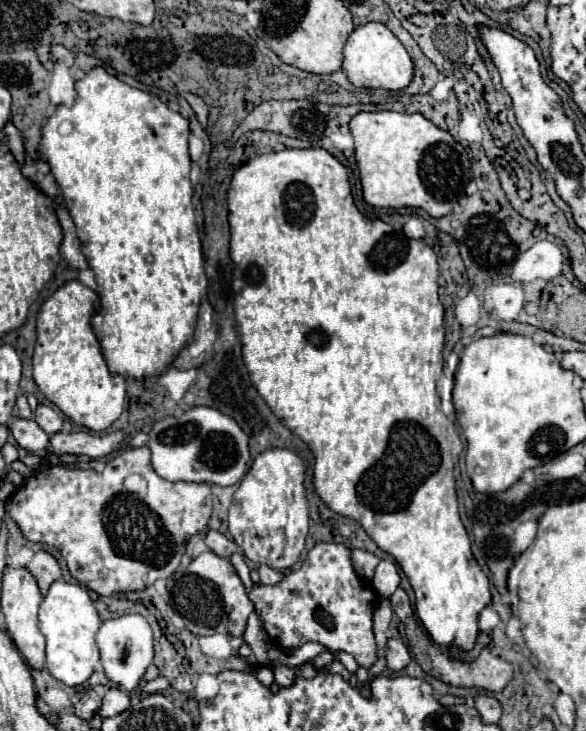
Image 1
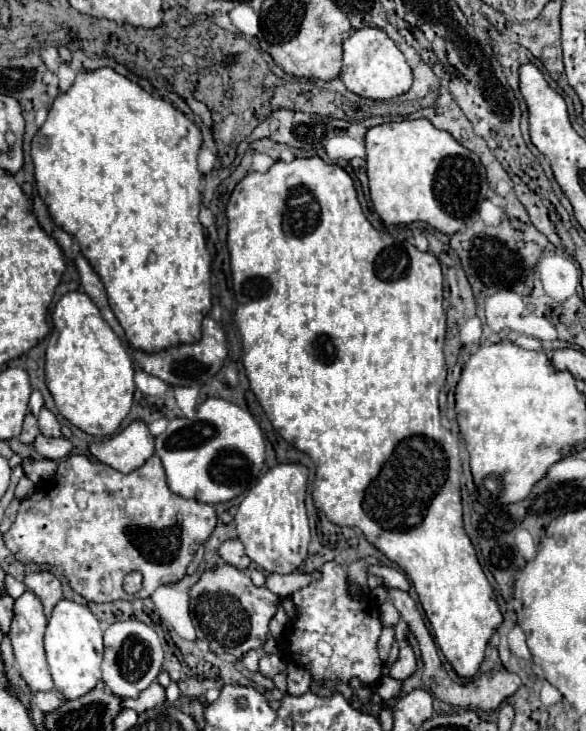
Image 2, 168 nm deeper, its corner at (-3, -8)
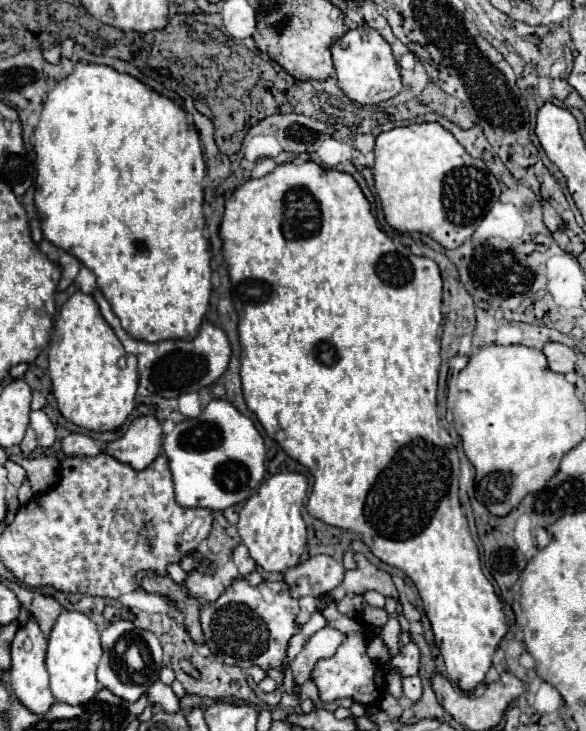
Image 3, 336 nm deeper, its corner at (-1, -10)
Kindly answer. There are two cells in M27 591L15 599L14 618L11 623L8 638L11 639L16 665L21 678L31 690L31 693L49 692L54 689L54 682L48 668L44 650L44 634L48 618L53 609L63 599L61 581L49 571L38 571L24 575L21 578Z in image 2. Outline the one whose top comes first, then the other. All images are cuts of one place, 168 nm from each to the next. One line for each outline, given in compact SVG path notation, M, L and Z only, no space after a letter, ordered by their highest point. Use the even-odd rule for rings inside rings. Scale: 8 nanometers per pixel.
M38 571L24 575L21 578L25 587L33 592L44 606L44 613L48 619L53 609L63 599L61 581L49 571Z
M29 589L21 597L15 599L14 618L8 638L11 639L16 665L21 678L23 678L32 694L36 692L49 692L54 689L54 682L48 668L44 650L44 634L47 621L41 600L33 592L30 592Z

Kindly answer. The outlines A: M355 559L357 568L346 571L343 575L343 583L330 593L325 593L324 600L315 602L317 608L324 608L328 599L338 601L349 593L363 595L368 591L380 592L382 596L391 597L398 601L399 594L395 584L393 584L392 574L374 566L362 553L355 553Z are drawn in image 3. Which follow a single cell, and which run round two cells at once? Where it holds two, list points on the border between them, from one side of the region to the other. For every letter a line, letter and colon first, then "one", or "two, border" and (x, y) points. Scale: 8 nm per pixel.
A: one

